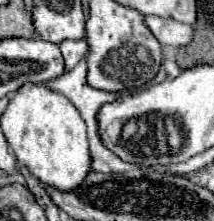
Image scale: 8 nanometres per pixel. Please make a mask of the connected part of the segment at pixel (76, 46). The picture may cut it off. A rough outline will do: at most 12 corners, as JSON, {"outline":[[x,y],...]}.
{"outline":[[84,38],[60,44],[66,70],[72,70],[88,54]]}

